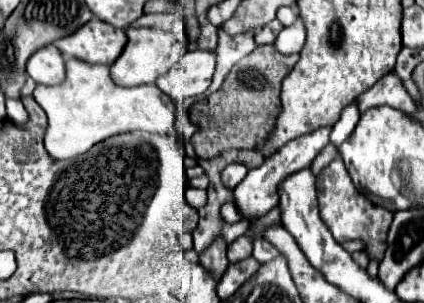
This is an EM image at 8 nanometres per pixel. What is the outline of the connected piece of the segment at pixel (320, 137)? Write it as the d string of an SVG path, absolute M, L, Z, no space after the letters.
M321 127L309 135L301 135L293 141L285 143L285 147L281 147L275 155L269 155L259 167L255 167L247 173L247 177L235 187L235 203L237 203L239 211L245 215L245 219L251 219L251 215L261 217L277 205L277 185L281 183L281 179L285 179L293 171L301 171L301 169L309 167L313 163L313 159L317 157L317 153L329 143L329 133L331 133L331 127Z

